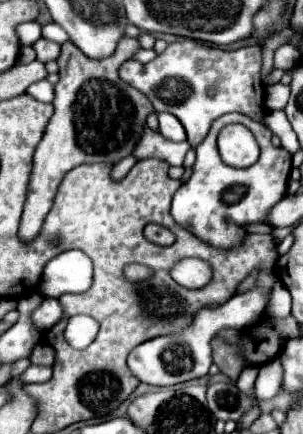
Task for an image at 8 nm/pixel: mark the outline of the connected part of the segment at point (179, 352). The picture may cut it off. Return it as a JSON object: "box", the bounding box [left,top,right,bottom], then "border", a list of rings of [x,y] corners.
{"box":[129,270,277,386],"border":[[[259,270],[257,282],[251,290],[243,292],[243,294],[235,294],[231,300],[227,300],[225,304],[221,304],[217,310],[211,308],[203,308],[195,314],[193,322],[183,328],[181,332],[173,332],[173,334],[163,334],[163,336],[155,336],[143,344],[139,344],[131,354],[129,354],[129,370],[145,384],[153,384],[153,386],[173,386],[185,380],[193,380],[193,378],[201,378],[207,376],[209,366],[211,366],[211,338],[215,336],[215,332],[225,330],[225,328],[245,328],[249,324],[253,324],[255,320],[261,318],[271,292],[273,292],[273,284],[277,282],[277,276],[271,270]]]}

